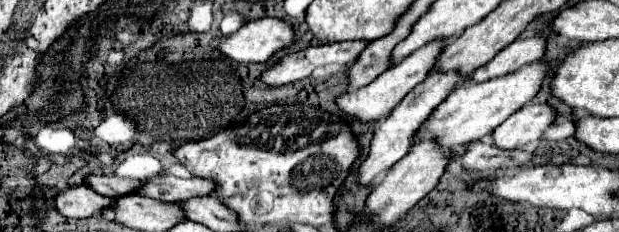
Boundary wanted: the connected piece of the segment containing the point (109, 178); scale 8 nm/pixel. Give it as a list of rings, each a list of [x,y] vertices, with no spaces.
[[[88,175],[86,183],[90,189],[94,189],[100,195],[106,197],[120,197],[134,193],[140,187],[140,181],[134,179],[122,179],[118,175]]]

